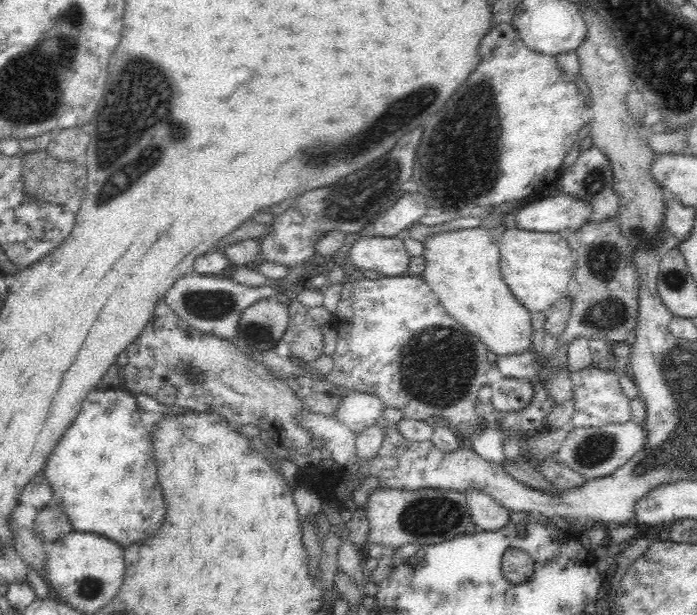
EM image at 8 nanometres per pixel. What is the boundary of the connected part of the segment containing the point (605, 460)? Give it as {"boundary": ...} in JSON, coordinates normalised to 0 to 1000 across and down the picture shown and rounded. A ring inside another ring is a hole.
{"boundary":[[[901,685],[892,689],[868,689],[862,694],[824,694],[798,735],[799,750],[829,771],[858,777],[878,771],[881,764],[898,754],[910,738],[924,725],[927,701],[923,691]]]}

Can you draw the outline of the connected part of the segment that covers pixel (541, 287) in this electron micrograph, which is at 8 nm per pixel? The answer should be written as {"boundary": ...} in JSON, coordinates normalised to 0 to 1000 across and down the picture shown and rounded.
{"boundary":[[[730,371],[712,393],[717,410],[717,441],[732,476],[759,509],[783,509],[785,504],[815,480],[815,462],[824,454],[826,428],[821,426],[818,400],[801,379],[769,377]]]}

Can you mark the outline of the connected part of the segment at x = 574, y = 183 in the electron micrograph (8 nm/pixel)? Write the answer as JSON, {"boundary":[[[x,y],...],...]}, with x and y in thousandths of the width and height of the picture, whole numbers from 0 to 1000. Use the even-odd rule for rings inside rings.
{"boundary":[[[849,236],[842,244],[832,247],[828,260],[803,283],[806,298],[803,312],[824,319],[849,333],[851,346],[845,358],[858,359],[878,354],[888,343],[890,327],[881,306],[879,273],[869,252]]]}

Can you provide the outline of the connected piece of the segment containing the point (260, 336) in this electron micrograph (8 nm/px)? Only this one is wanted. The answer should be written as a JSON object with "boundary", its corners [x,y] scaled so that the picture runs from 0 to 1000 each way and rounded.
{"boundary":[[[395,485],[370,488],[347,506],[337,550],[347,551],[364,571],[385,571],[412,537],[413,498]]]}

